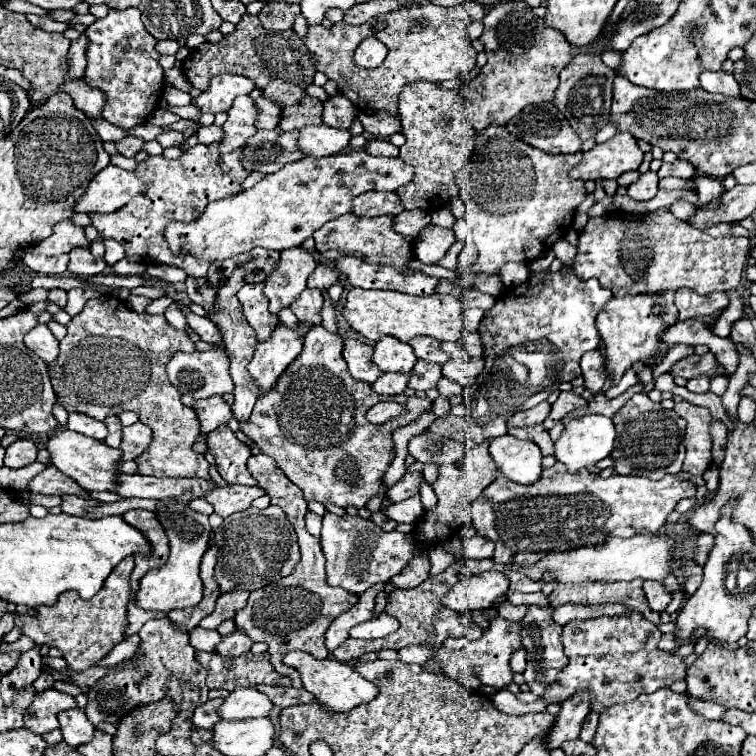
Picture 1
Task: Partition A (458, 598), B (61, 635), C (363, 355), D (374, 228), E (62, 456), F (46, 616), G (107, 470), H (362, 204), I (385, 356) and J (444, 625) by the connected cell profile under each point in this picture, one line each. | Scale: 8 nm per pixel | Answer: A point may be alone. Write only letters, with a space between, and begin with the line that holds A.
A
B F
C
D
E G
H
I
J

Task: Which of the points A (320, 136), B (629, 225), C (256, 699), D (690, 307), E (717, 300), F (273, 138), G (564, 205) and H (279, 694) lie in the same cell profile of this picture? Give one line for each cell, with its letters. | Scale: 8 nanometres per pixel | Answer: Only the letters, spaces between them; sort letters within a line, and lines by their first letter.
A
B
C
D E
F
G
H

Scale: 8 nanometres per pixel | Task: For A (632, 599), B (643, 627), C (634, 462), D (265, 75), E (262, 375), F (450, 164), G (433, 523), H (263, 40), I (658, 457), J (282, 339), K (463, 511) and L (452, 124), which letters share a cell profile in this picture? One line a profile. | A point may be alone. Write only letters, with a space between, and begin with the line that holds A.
A
B
C I
D H
E J
F L
G K

